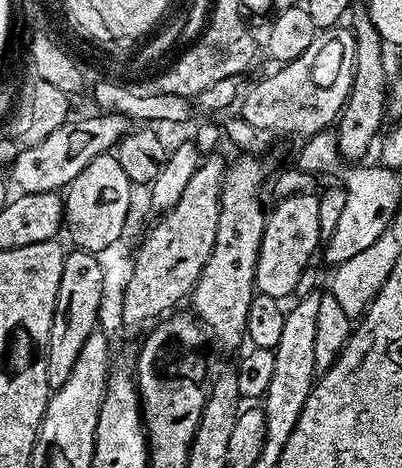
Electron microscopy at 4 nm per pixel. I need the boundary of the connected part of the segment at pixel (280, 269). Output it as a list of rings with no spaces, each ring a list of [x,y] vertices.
[[[313,193],[294,194],[290,198],[281,199],[277,205],[271,214],[269,211],[264,222],[254,285],[259,294],[286,300],[297,288],[314,249],[320,246],[320,212],[318,198]]]

